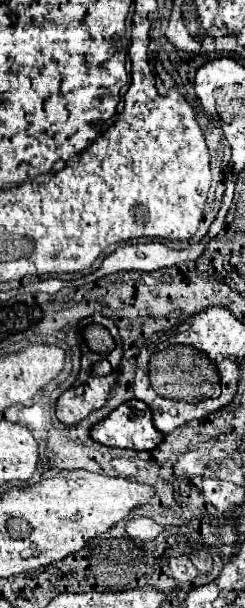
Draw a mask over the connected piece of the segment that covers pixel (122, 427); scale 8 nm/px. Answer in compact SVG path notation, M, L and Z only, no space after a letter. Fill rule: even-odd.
M131 399L113 409L105 419L91 427L91 439L109 447L127 449L153 449L161 443L163 435L153 427L151 409L137 399ZM131 409L139 409L141 415L133 415Z

